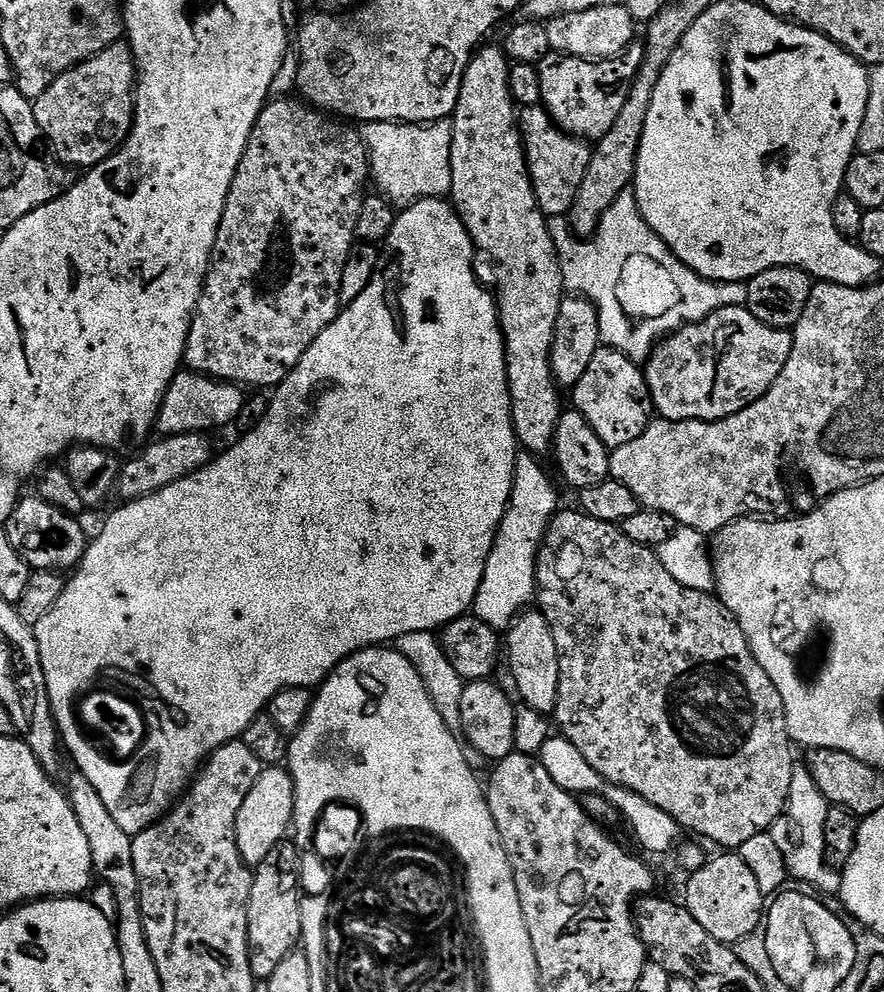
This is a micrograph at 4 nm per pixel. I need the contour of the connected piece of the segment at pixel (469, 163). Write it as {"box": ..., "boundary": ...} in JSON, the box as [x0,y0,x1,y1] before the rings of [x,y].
{"box":[450,47,566,454],"boundary":[[[481,47],[464,71],[456,110],[450,117],[450,203],[466,226],[473,249],[492,263],[491,287],[494,289],[496,307],[500,310],[500,328],[504,332],[508,388],[512,391],[512,425],[516,428],[519,447],[533,454],[548,454],[552,451],[552,439],[556,437],[562,411],[562,392],[552,373],[551,351],[566,289],[554,238],[548,229],[548,220],[536,201],[532,177],[528,175],[528,159],[524,157],[524,142],[520,138],[518,105],[510,94],[510,60],[503,47],[488,47]]]}

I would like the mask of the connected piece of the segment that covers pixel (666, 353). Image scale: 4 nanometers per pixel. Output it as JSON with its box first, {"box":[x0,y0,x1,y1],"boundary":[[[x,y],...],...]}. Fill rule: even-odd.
{"box":[646,306,792,420],"boundary":[[[747,306],[738,308],[723,308],[714,314],[710,314],[705,320],[698,321],[697,324],[686,324],[672,335],[663,337],[656,346],[656,351],[648,357],[646,361],[646,375],[648,378],[648,389],[652,395],[652,407],[658,413],[659,419],[662,420],[725,420],[734,414],[738,414],[742,410],[746,410],[754,402],[758,402],[758,398],[762,398],[766,394],[766,390],[770,390],[770,386],[774,386],[774,382],[778,378],[778,374],[782,374],[782,366],[786,366],[786,358],[790,358],[790,350],[792,349],[792,332],[783,328],[771,328],[762,322],[758,322],[758,318],[754,318],[754,314],[750,314]]]}

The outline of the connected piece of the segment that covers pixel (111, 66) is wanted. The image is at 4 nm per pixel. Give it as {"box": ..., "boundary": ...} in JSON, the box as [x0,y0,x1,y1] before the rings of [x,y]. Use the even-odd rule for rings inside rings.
{"box":[34,43,136,170],"boundary":[[[127,43],[112,44],[97,56],[92,56],[78,66],[66,70],[66,74],[58,77],[36,99],[34,102],[36,121],[43,139],[50,145],[55,159],[69,169],[87,170],[96,164],[101,164],[107,156],[114,155],[117,150],[124,147],[124,140],[132,129],[132,112],[136,108],[134,95],[136,73],[136,62],[132,59],[132,50]]]}

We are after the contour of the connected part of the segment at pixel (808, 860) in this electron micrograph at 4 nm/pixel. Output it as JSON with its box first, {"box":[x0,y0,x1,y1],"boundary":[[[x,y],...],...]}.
{"box":[770,766,841,894],"boundary":[[[798,766],[790,782],[788,807],[784,809],[784,814],[776,819],[776,823],[770,829],[785,859],[789,877],[793,881],[801,880],[801,882],[796,882],[820,894],[829,894],[828,892],[836,894],[840,891],[841,873],[830,867],[828,859],[824,856],[824,827],[829,807],[828,801],[824,799],[824,795],[809,774],[807,767]]]}

